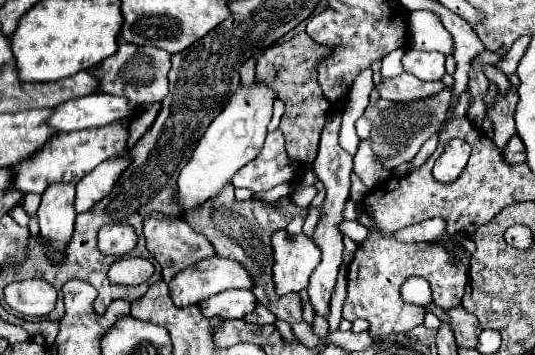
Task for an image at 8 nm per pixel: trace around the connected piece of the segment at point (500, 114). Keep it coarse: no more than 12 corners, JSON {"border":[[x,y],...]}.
{"border":[[517,89],[497,91],[489,109],[495,145],[505,147],[515,135]]}

